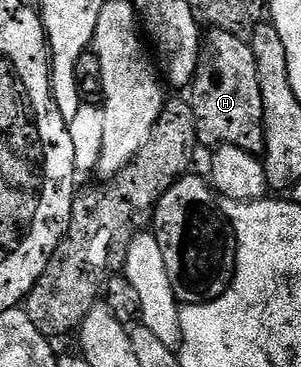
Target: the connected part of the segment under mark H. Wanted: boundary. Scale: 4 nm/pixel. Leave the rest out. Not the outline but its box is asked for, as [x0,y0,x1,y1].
[191,29,265,155]

